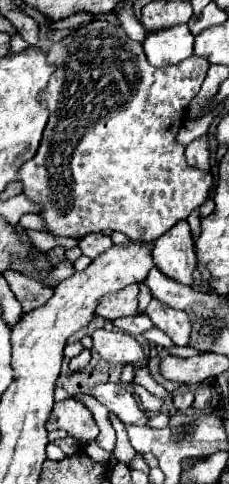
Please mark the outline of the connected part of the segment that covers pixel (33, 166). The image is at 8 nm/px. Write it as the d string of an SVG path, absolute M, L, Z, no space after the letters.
M92 21L92 23L84 25L84 27L74 29L68 37L64 37L62 41L52 45L52 49L48 51L48 59L52 61L52 65L56 65L56 71L52 73L46 91L42 93L42 101L50 109L50 119L48 119L48 125L44 129L42 143L40 143L40 149L38 149L36 157L26 161L20 167L20 171L18 171L20 179L24 183L24 195L28 199L32 199L34 203L42 205L42 213L40 215L42 215L48 231L54 233L54 235L84 237L84 235L94 233L94 231L112 229L112 231L122 231L130 239L158 239L168 229L172 229L176 223L188 219L188 215L194 209L198 209L208 199L208 191L212 187L212 173L210 171L200 171L200 169L188 165L188 161L184 159L184 149L186 147L176 141L176 135L178 135L178 131L182 127L188 103L200 91L200 85L202 85L204 77L206 77L206 71L208 71L210 63L204 61L202 57L192 55L184 63L176 63L176 65L170 65L170 67L154 67L144 57L142 43L130 39L124 33L124 29L120 29L120 25L114 25L114 23L108 23L108 21Z

